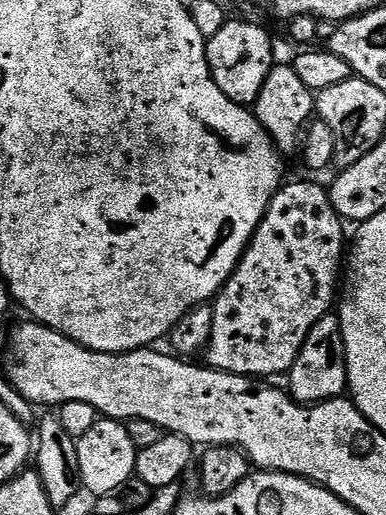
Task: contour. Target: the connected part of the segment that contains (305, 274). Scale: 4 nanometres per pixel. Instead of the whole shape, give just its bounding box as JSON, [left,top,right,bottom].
[206,182,346,380]

